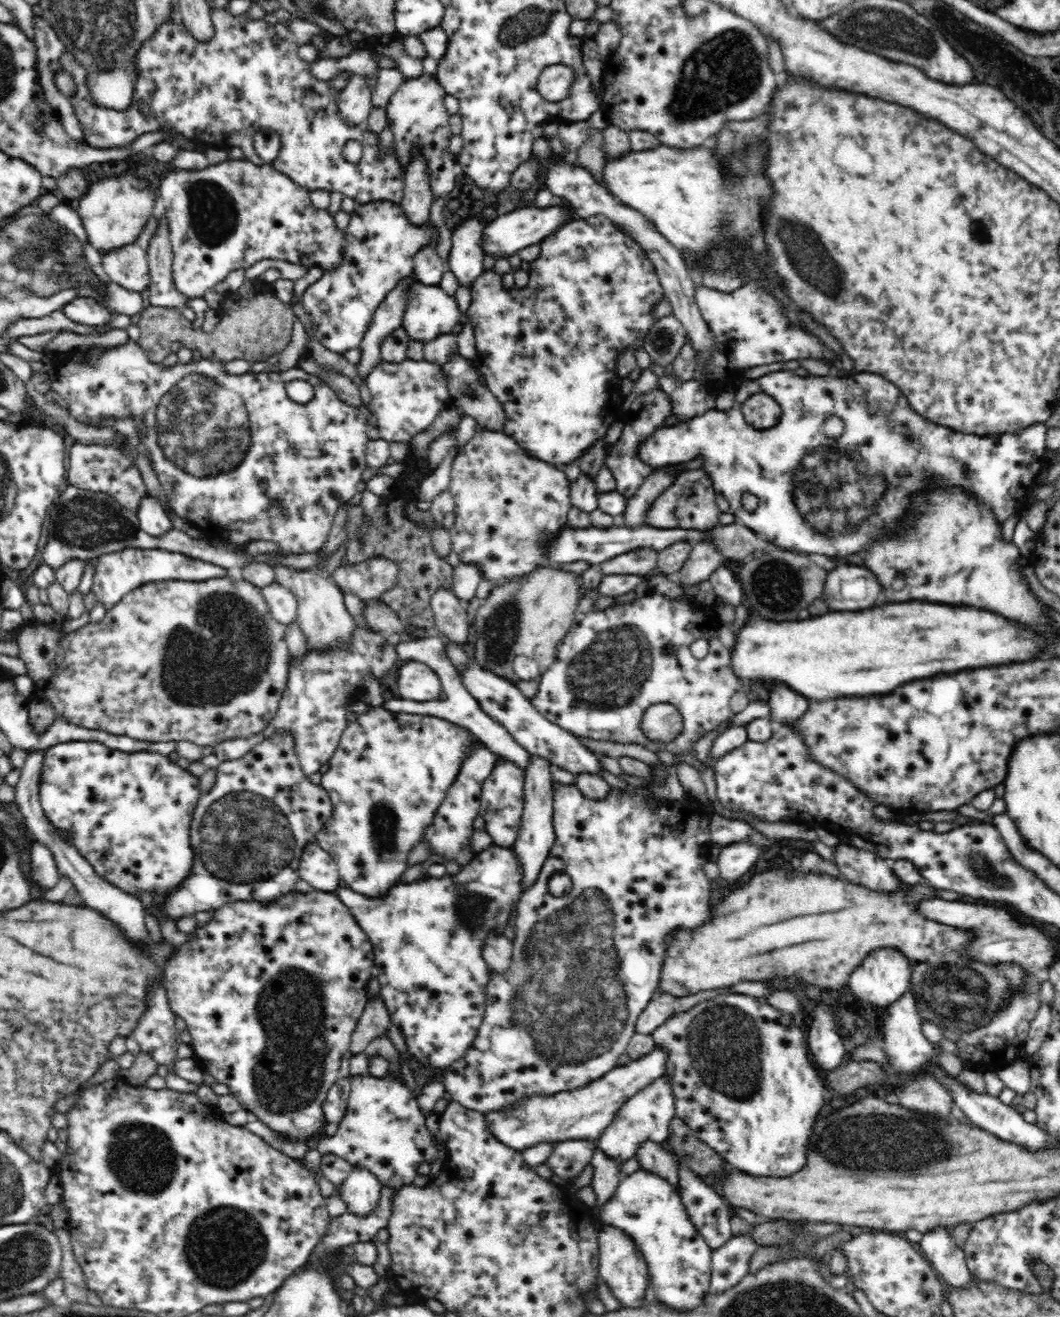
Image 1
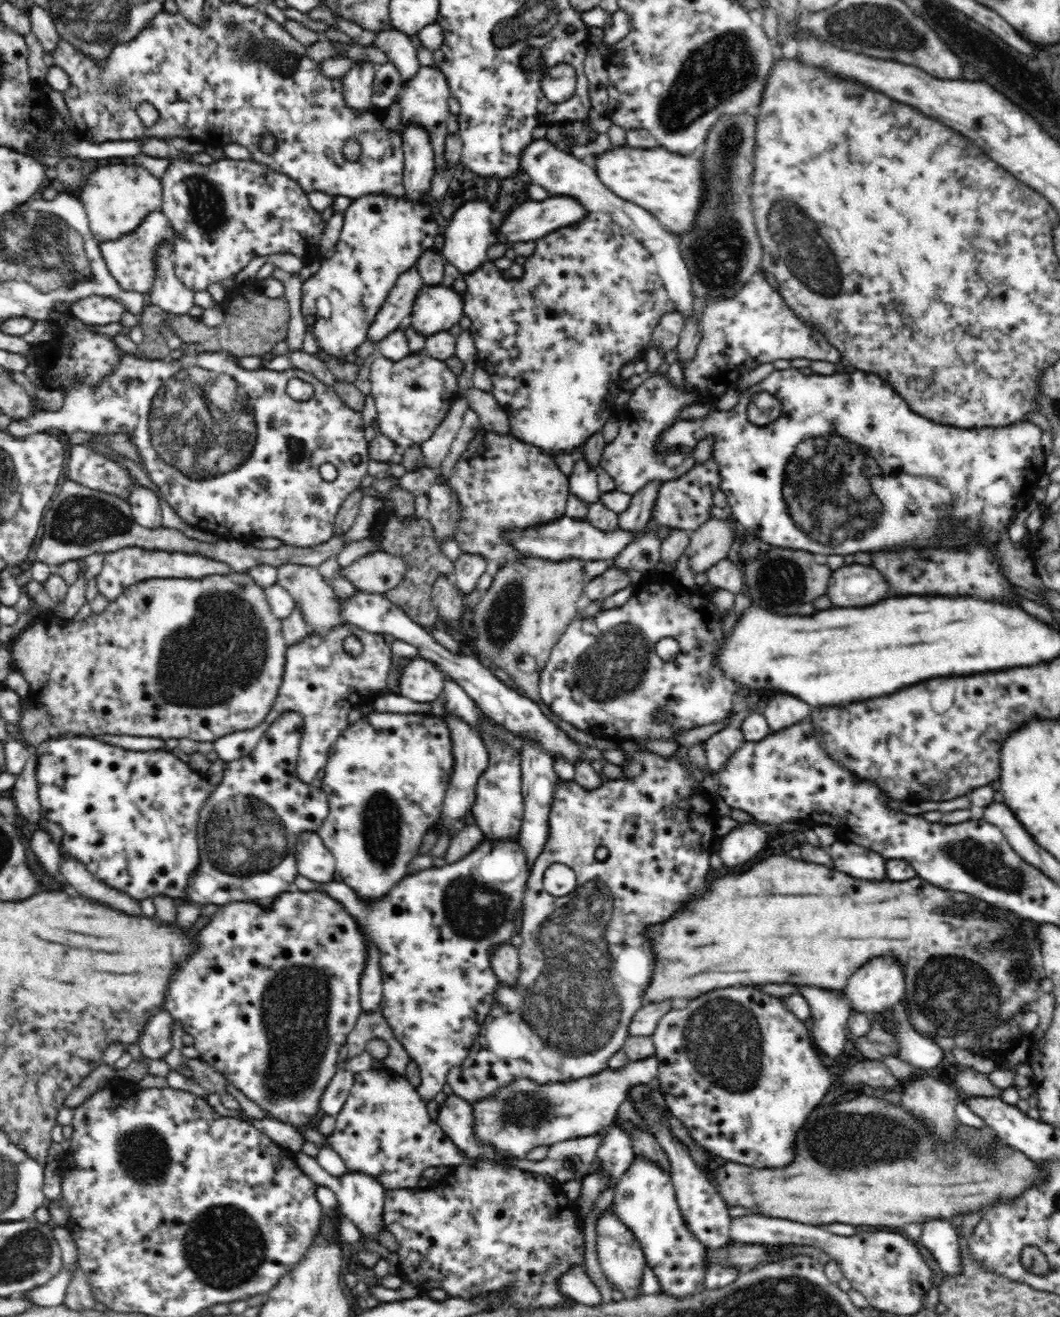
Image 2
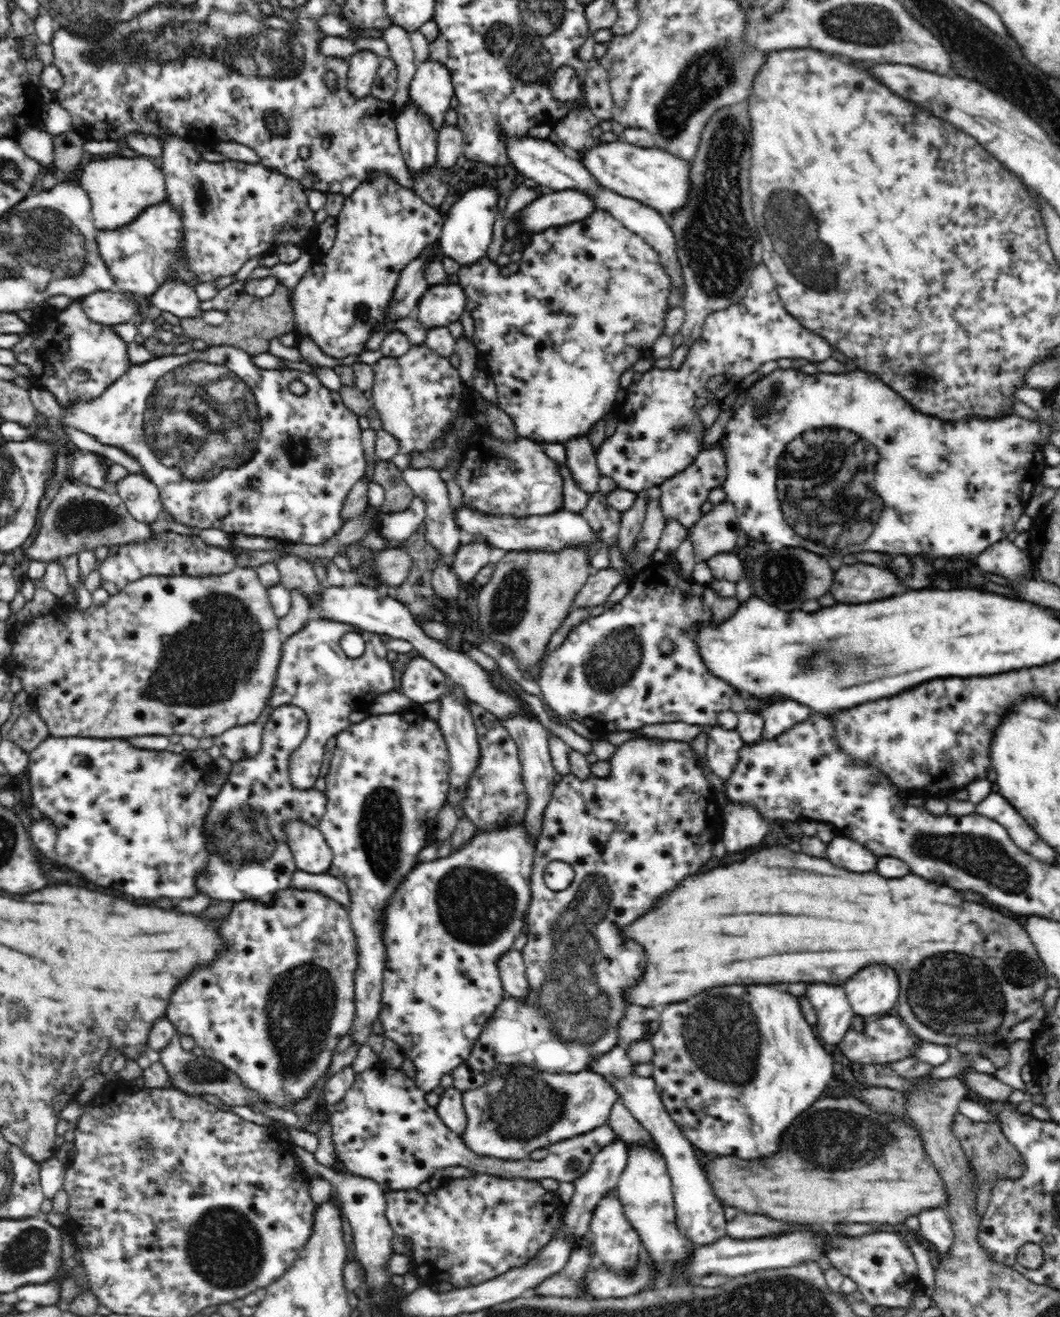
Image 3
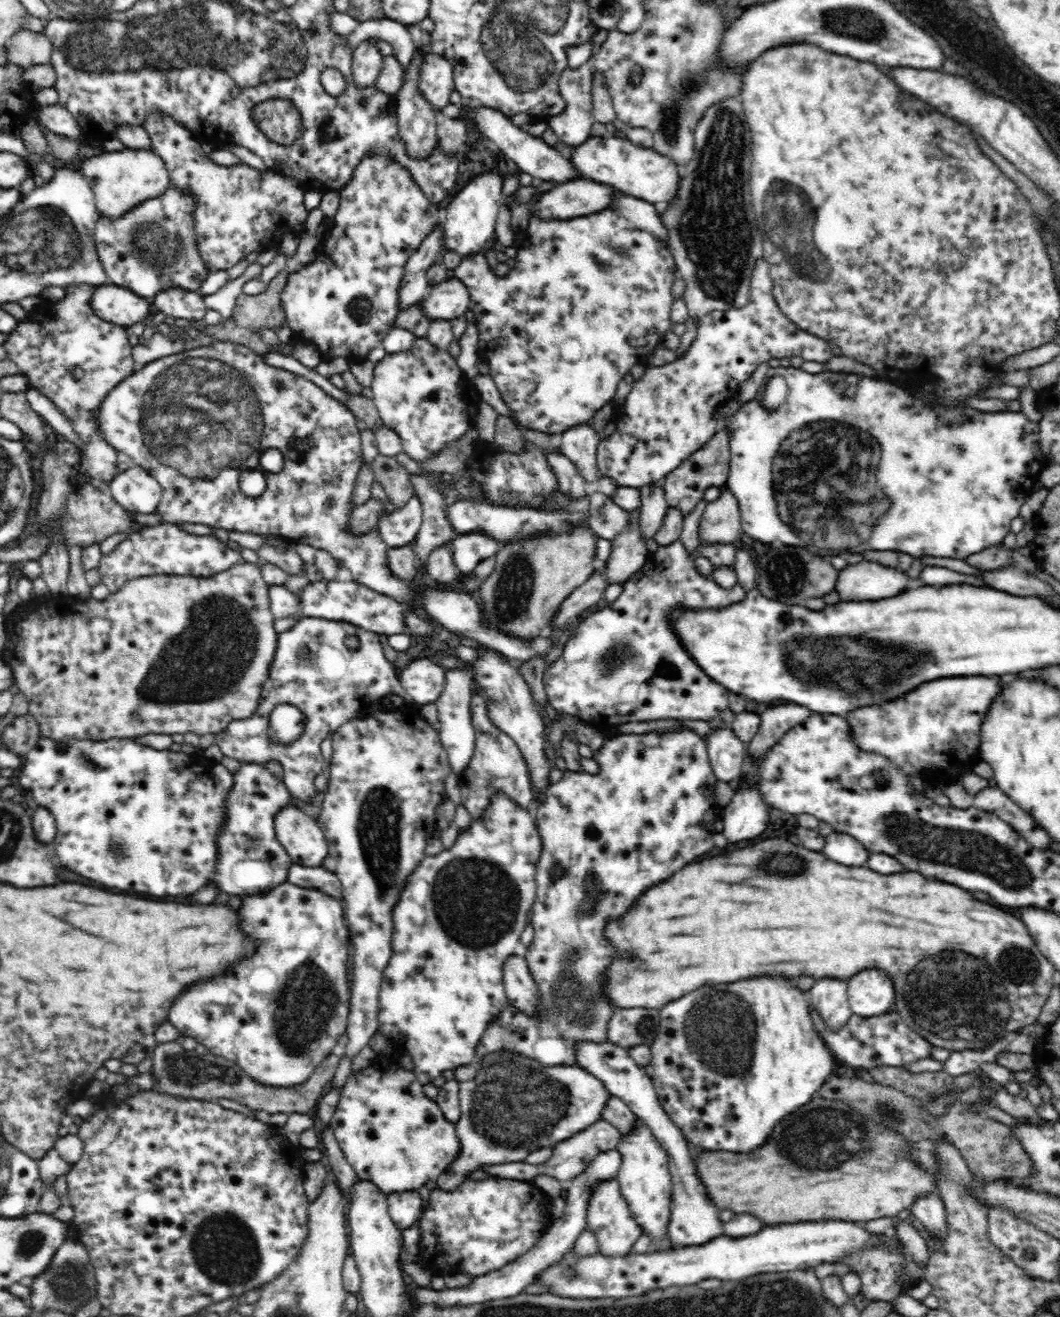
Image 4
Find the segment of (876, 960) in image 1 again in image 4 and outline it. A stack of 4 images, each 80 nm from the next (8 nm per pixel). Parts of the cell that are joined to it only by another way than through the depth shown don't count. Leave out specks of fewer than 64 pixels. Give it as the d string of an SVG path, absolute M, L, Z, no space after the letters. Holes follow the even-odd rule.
M864 970L848 980L847 995L854 1014L875 1017L892 1010L894 984L884 970Z

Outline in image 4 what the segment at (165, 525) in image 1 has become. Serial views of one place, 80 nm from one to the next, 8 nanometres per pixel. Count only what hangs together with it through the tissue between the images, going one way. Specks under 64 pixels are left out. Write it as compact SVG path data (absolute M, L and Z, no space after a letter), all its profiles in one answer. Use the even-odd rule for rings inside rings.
M131 465L116 475L109 484L111 495L130 514L157 512L161 501L162 487L153 475L138 465Z

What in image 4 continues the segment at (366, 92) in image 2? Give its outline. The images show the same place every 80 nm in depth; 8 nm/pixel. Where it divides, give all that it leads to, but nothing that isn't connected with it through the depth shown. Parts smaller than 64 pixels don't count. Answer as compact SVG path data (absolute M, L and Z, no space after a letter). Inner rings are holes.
M378 39L360 42L353 50L352 80L358 88L373 86L383 67L383 54L377 47Z

